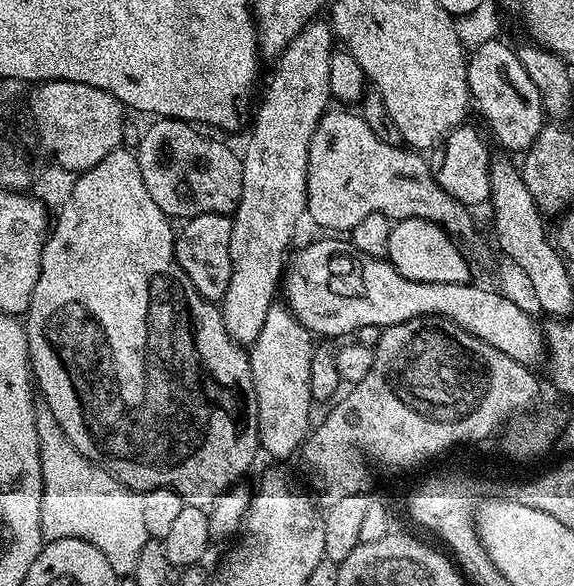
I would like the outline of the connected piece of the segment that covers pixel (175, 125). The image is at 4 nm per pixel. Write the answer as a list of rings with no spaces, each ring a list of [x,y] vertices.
[[[157,118],[150,122],[153,123],[141,131],[135,153],[139,160],[139,172],[143,172],[143,184],[147,184],[147,192],[151,192],[151,200],[155,200],[155,204],[159,204],[165,215],[173,220],[188,220],[200,214],[232,215],[243,192],[243,168],[238,151],[233,151],[227,143],[217,138],[200,134],[205,132],[177,118]]]

